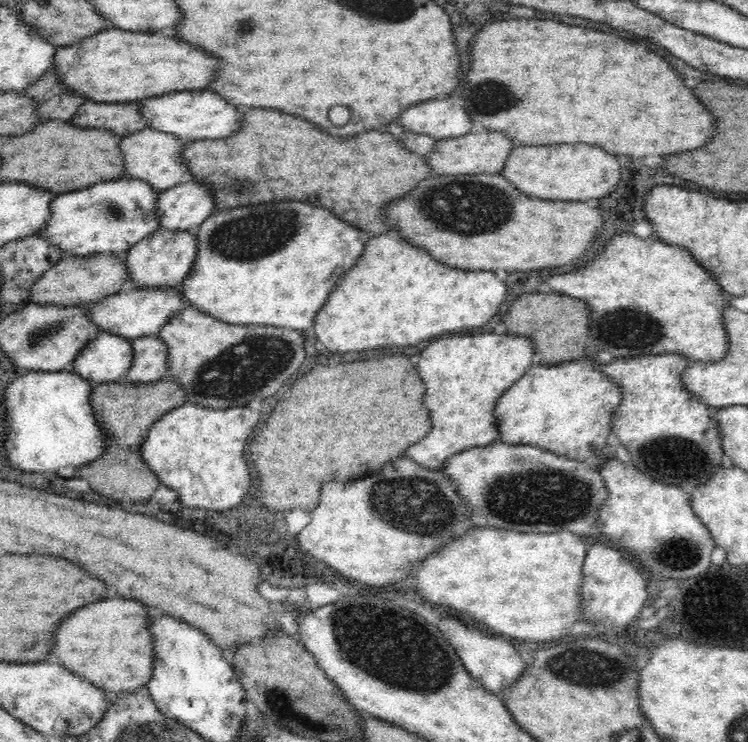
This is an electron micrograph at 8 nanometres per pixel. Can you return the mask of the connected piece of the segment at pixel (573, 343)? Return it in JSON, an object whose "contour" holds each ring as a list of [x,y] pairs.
{"contour":[[[524,294],[512,304],[506,314],[506,324],[512,334],[530,336],[536,344],[536,352],[544,354],[544,362],[558,364],[584,356],[586,340],[590,336],[590,316],[592,310],[578,298],[562,294]]]}

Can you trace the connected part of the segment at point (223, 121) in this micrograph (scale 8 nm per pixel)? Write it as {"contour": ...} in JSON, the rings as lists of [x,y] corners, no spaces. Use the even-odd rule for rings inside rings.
{"contour":[[[194,90],[161,95],[146,100],[146,102],[140,102],[140,109],[143,110],[144,117],[148,119],[148,126],[176,135],[187,144],[204,139],[211,141],[230,138],[232,134],[238,134],[240,126],[244,124],[244,114],[212,90]]]}

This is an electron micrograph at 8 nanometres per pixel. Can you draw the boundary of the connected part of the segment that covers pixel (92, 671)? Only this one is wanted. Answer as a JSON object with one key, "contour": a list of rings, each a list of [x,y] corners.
{"contour":[[[119,596],[76,608],[52,632],[49,654],[56,656],[66,670],[110,696],[132,691],[152,676],[153,646],[145,620],[148,611],[139,602]]]}

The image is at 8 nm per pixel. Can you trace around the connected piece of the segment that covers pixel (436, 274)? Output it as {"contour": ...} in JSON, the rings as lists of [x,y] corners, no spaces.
{"contour":[[[394,232],[394,236],[380,234],[370,238],[364,252],[366,254],[362,256],[362,260],[356,262],[356,268],[344,280],[340,280],[340,286],[330,296],[326,306],[318,312],[313,324],[318,340],[332,352],[358,352],[366,348],[380,348],[386,344],[416,346],[430,336],[442,336],[446,332],[462,328],[484,326],[498,316],[508,294],[508,284],[502,282],[494,272],[464,272],[444,266],[442,262],[436,262],[428,254],[428,250],[402,238],[400,232]]]}

